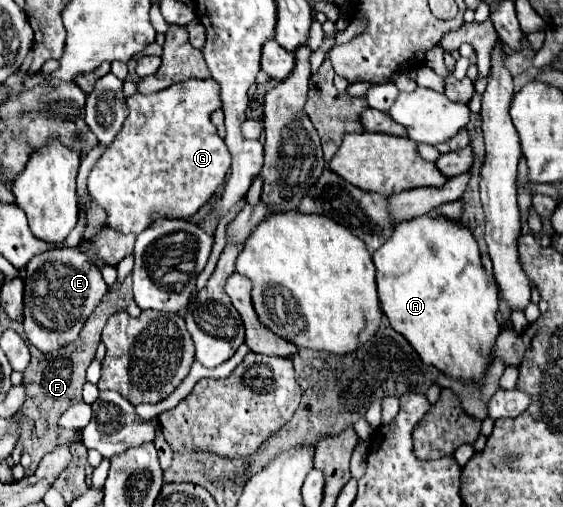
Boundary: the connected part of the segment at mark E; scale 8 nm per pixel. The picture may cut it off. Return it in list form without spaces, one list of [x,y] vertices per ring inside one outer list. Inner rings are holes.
[[[53,248],[31,258],[25,268],[25,336],[41,352],[57,352],[71,344],[91,312],[107,294],[101,270],[79,248]]]

